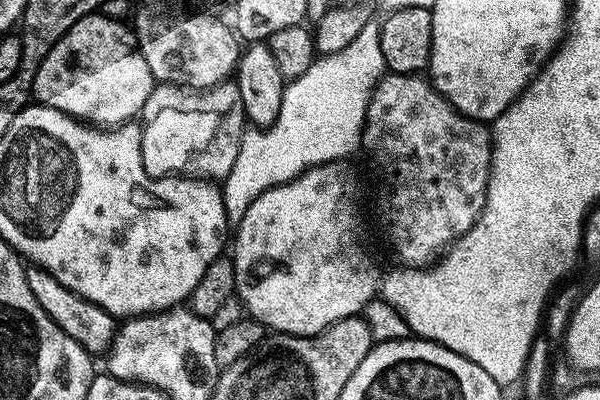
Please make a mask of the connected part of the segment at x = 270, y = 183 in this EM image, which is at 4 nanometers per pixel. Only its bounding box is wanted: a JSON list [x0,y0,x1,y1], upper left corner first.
[222,21,387,225]

